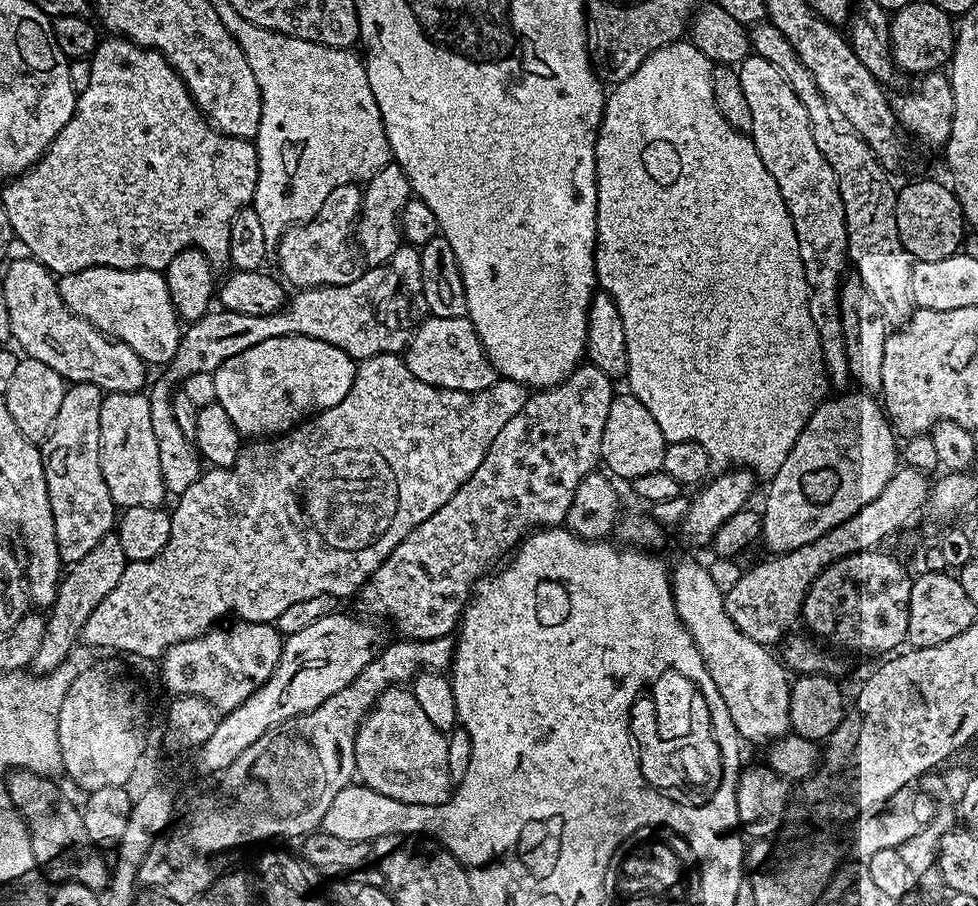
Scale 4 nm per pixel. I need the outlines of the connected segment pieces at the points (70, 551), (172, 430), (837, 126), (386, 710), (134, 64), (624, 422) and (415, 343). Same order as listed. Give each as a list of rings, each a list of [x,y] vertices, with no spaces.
[[[76,384],[65,395],[62,410],[58,410],[58,418],[54,418],[54,426],[42,445],[45,466],[47,495],[50,498],[51,517],[54,521],[55,543],[58,556],[65,569],[72,569],[82,562],[82,558],[98,546],[102,537],[113,527],[112,515],[118,509],[118,501],[114,490],[110,490],[110,476],[106,474],[106,458],[104,457],[104,431],[102,430],[102,402],[105,393],[89,384]]]
[[[233,310],[233,312],[215,312],[216,311],[213,311],[207,318],[199,321],[199,323],[191,329],[193,332],[190,333],[189,336],[187,333],[187,335],[181,339],[178,354],[174,354],[174,358],[170,358],[170,362],[159,369],[156,377],[156,389],[153,390],[150,397],[152,409],[154,410],[154,434],[158,442],[160,485],[165,497],[182,497],[197,483],[197,461],[192,455],[190,446],[186,444],[186,438],[182,434],[182,420],[178,418],[178,410],[180,409],[179,400],[181,394],[187,389],[190,378],[194,378],[198,374],[215,372],[217,368],[221,368],[234,354],[238,354],[242,350],[254,346],[254,342],[262,342],[262,338],[270,338],[278,331],[277,325],[273,323],[273,321],[267,320],[266,318],[254,318],[254,314],[246,314],[239,310]]]
[[[764,19],[743,25],[743,29],[747,47],[758,54],[766,54],[766,58],[770,58],[770,62],[782,71],[786,82],[804,101],[811,116],[817,147],[821,149],[822,154],[838,174],[841,195],[847,209],[850,258],[853,271],[857,272],[861,282],[859,285],[880,309],[880,314],[887,325],[898,326],[906,323],[914,306],[916,307],[914,272],[912,276],[914,261],[901,242],[900,227],[897,222],[899,197],[895,185],[886,178],[886,174],[871,155],[867,145],[847,130],[847,125],[843,125],[834,106],[830,106],[825,101],[813,77],[801,65],[791,45],[783,39],[783,35]]]
[[[396,694],[381,705],[362,734],[356,747],[355,771],[364,783],[394,794],[394,798],[414,799],[420,804],[449,804],[456,794],[457,781],[454,776],[452,780],[448,743],[418,710],[415,695]]]
[[[120,32],[101,35],[98,50],[91,63],[90,90],[86,90],[86,94],[77,99],[76,108],[72,111],[70,122],[62,134],[60,145],[56,147],[56,155],[24,188],[29,187],[25,190],[24,197],[14,204],[19,239],[25,240],[50,267],[57,268],[60,274],[79,272],[160,274],[180,253],[199,251],[206,258],[215,283],[222,286],[230,276],[237,275],[238,272],[234,258],[234,234],[238,222],[242,222],[244,216],[253,213],[260,197],[261,184],[264,181],[264,149],[253,137],[237,135],[212,116],[204,101],[200,99],[199,93],[196,92],[191,77],[177,64],[170,52],[141,42],[133,35],[127,35],[123,36]]]
[[[616,394],[609,399],[606,422],[602,426],[602,446],[600,455],[603,467],[617,472],[621,478],[659,472],[664,467],[666,441],[658,422],[650,418],[650,410],[642,406],[631,394]]]
[[[421,315],[408,333],[398,352],[400,361],[426,386],[434,386],[451,392],[469,392],[489,383],[490,371],[483,363],[468,321],[460,316]]]

